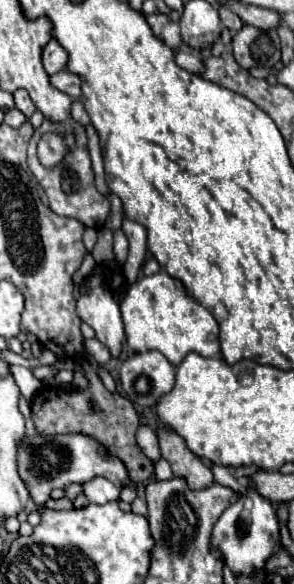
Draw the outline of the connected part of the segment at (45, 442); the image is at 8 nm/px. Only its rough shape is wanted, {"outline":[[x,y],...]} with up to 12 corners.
{"outline":[[84,434],[26,436],[18,474],[36,506],[96,476],[130,484],[126,466]]}

